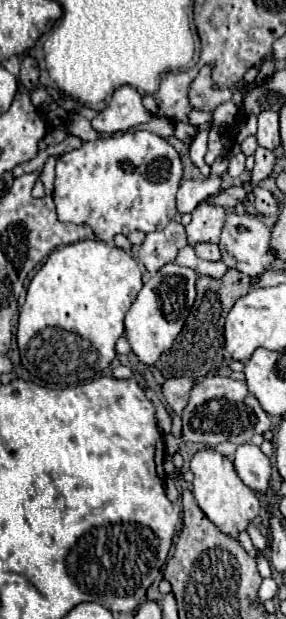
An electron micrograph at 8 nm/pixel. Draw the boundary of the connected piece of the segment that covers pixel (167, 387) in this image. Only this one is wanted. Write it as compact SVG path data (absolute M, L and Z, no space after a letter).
M174 377L162 385L162 395L166 397L166 403L172 409L172 435L174 437L182 435L182 413L184 413L184 407L188 405L188 395L194 385L196 381L188 377Z

